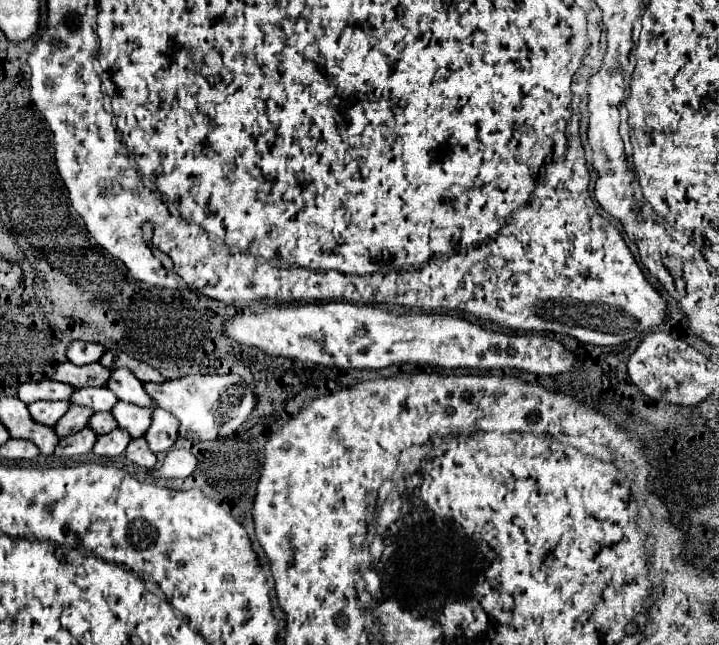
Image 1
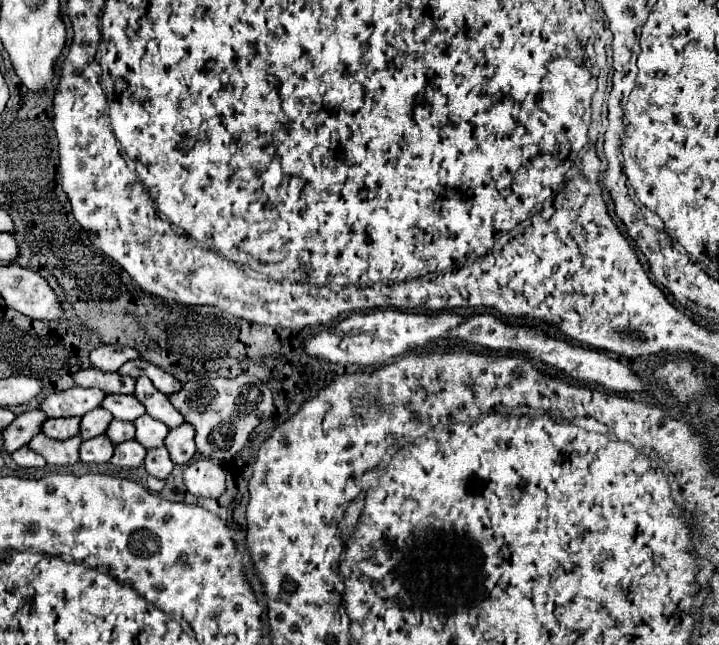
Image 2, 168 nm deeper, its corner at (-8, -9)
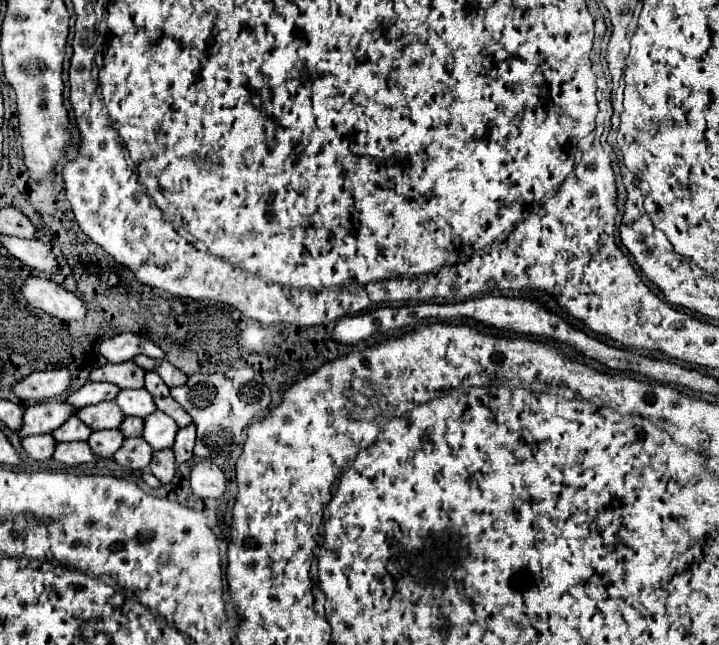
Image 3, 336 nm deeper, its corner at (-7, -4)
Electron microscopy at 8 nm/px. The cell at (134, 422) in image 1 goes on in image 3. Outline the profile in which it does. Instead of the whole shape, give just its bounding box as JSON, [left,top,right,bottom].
[144,411,178,451]

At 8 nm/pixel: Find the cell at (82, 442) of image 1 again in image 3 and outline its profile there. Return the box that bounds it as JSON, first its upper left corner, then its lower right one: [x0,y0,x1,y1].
[88,429,124,457]

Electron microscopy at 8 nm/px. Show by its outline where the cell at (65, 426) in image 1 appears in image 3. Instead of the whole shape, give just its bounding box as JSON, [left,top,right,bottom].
[78,401,124,431]

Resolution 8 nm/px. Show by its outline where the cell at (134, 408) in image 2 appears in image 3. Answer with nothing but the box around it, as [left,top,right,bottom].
[116,389,156,417]

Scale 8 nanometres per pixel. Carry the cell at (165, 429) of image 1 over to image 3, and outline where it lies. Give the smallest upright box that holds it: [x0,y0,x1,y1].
[172,425,196,465]

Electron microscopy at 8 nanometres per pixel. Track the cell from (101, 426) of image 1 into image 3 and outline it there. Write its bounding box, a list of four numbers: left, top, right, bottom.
[120,417,144,437]

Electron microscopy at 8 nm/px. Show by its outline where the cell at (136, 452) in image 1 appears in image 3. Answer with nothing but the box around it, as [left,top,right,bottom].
[150,449,176,483]

